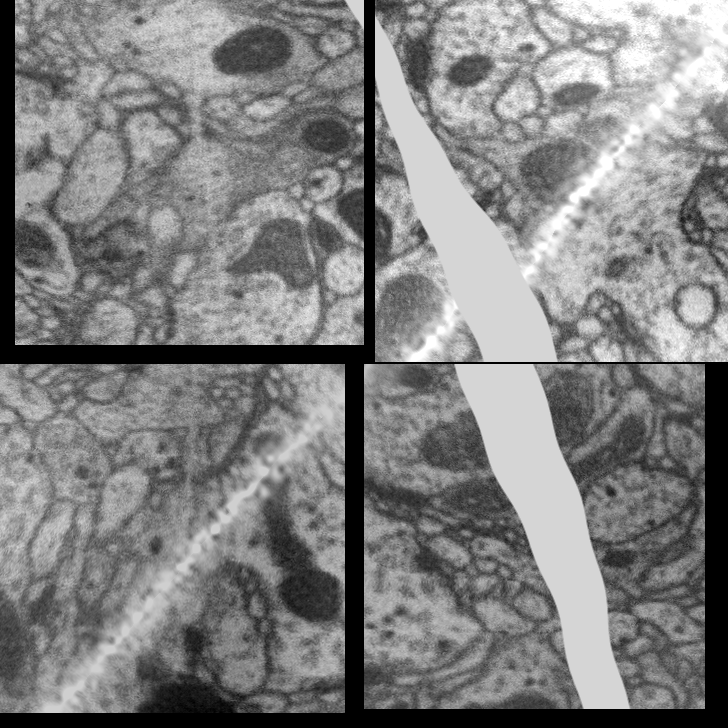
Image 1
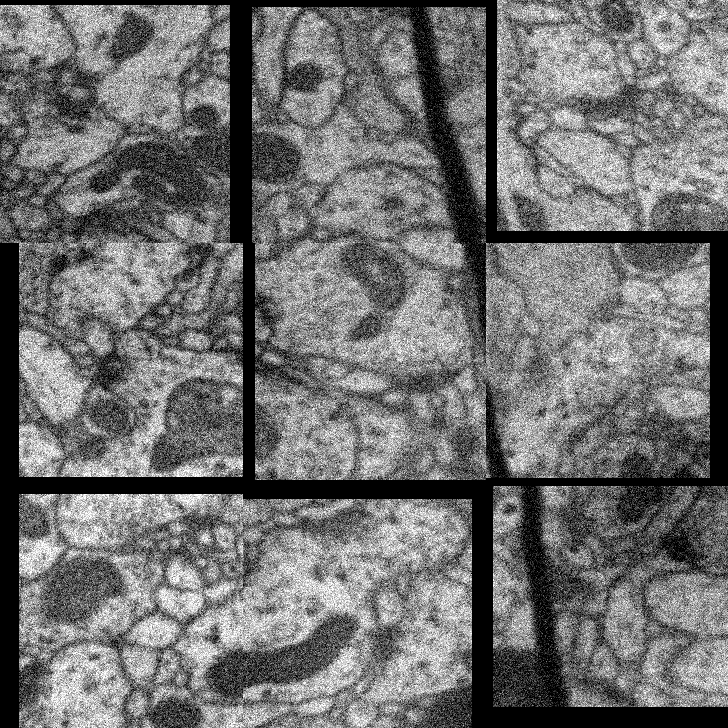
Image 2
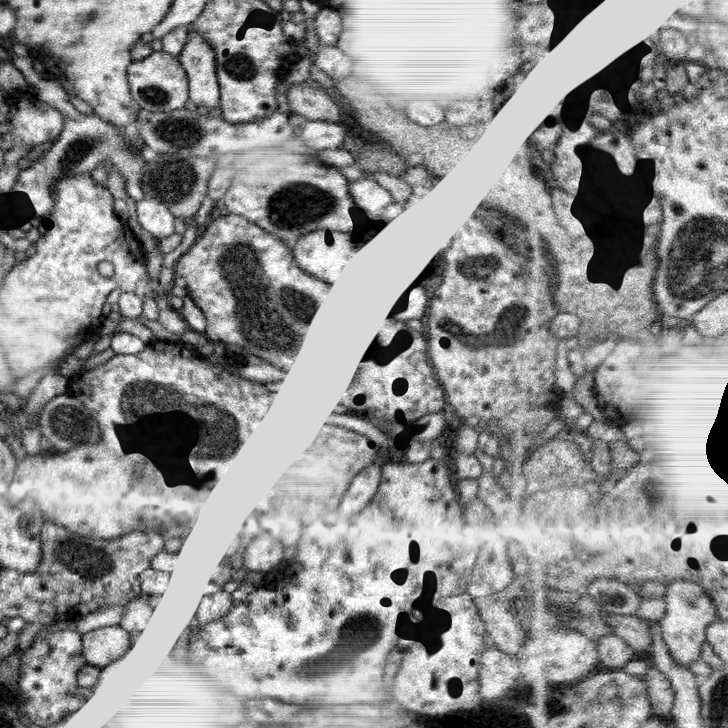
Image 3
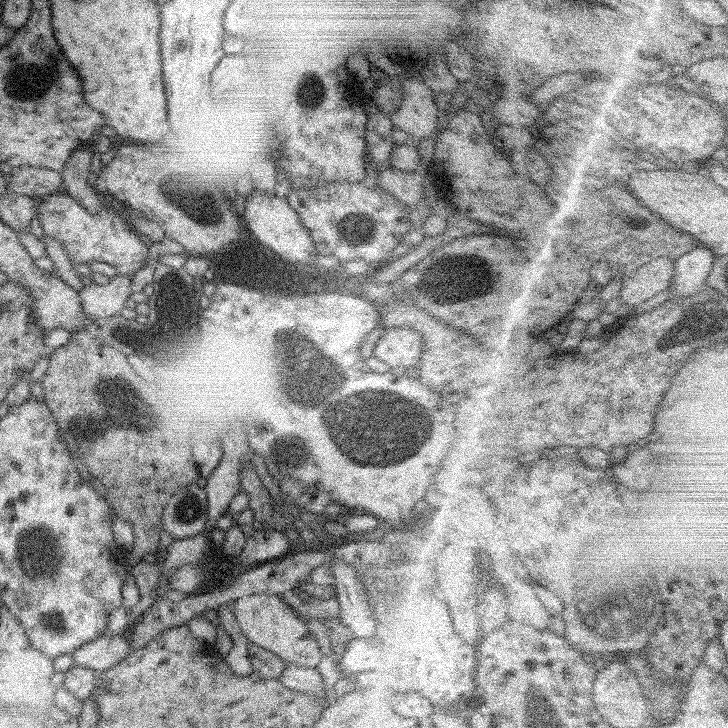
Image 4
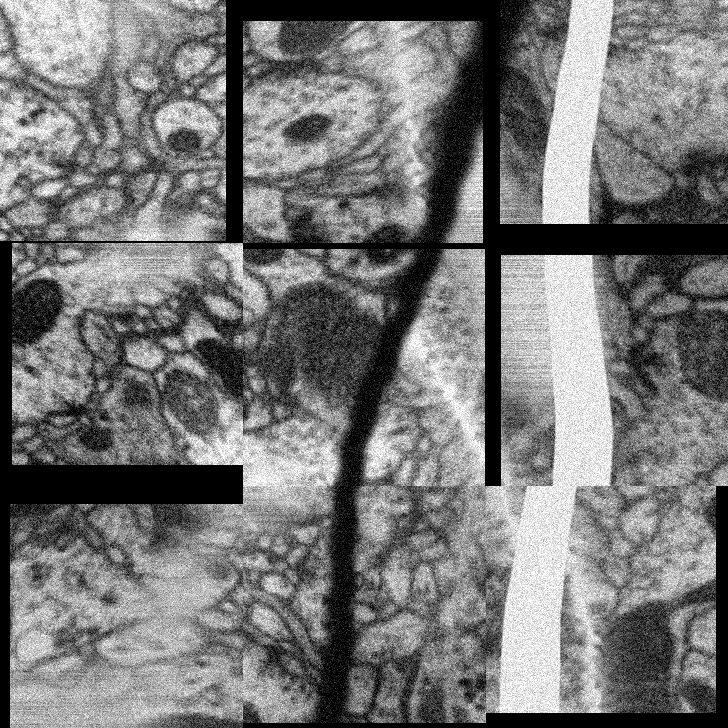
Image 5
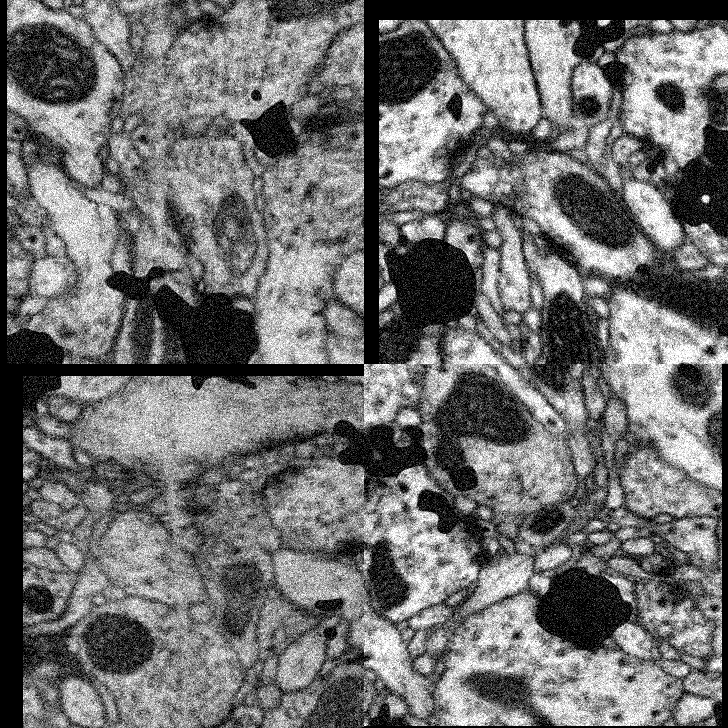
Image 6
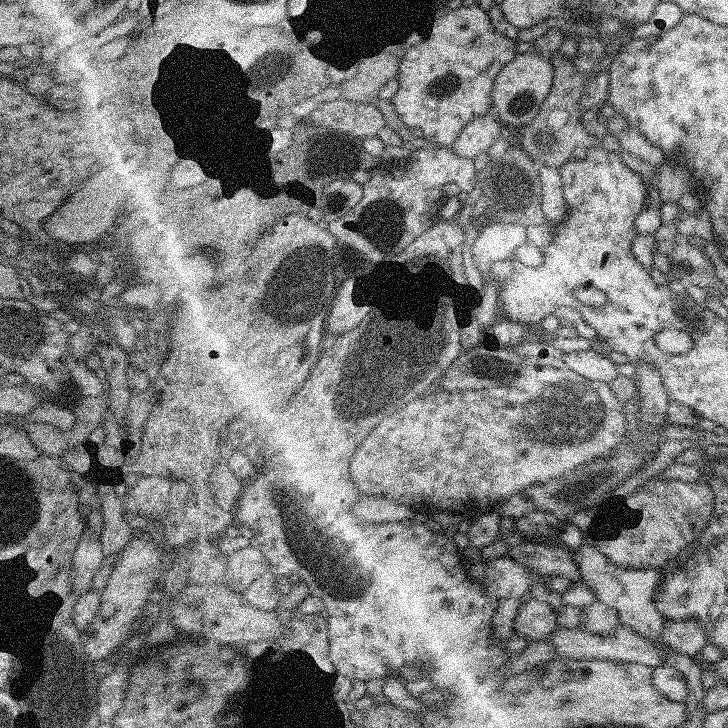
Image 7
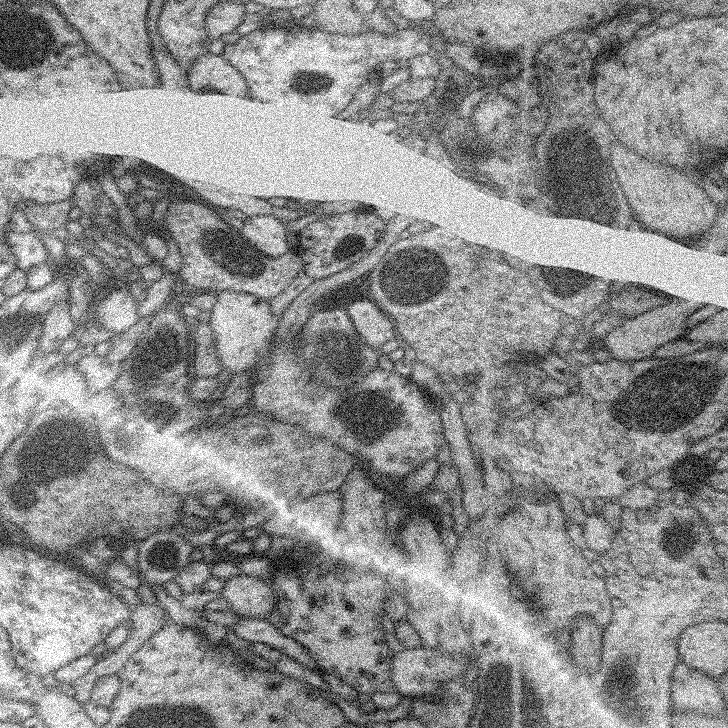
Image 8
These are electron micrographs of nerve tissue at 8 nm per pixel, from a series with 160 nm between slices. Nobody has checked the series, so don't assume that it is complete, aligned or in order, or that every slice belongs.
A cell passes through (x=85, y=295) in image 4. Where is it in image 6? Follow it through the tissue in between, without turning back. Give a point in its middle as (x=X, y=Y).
(x=513, y=286)

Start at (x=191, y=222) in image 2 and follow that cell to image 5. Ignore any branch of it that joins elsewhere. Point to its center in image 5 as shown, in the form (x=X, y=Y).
(x=243, y=297)

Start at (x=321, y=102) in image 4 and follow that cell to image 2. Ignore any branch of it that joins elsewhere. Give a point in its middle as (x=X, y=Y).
(x=315, y=71)

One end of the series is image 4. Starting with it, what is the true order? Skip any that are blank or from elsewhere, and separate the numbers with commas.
4, 6, 8, 5, 7, 1, 3, 2

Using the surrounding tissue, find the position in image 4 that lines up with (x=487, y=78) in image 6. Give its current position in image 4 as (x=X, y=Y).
(x=112, y=91)

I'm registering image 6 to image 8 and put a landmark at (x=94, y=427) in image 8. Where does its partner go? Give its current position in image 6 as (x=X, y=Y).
(x=505, y=387)

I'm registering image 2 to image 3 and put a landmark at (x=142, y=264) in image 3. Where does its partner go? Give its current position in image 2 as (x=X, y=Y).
(x=215, y=269)

